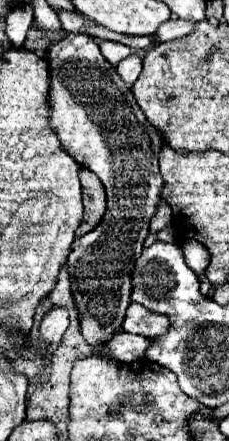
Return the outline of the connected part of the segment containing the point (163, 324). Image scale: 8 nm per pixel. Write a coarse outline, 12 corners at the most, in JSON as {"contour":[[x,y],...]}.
{"contour":[[131,303],[121,329],[143,337],[163,335],[169,319]]}

